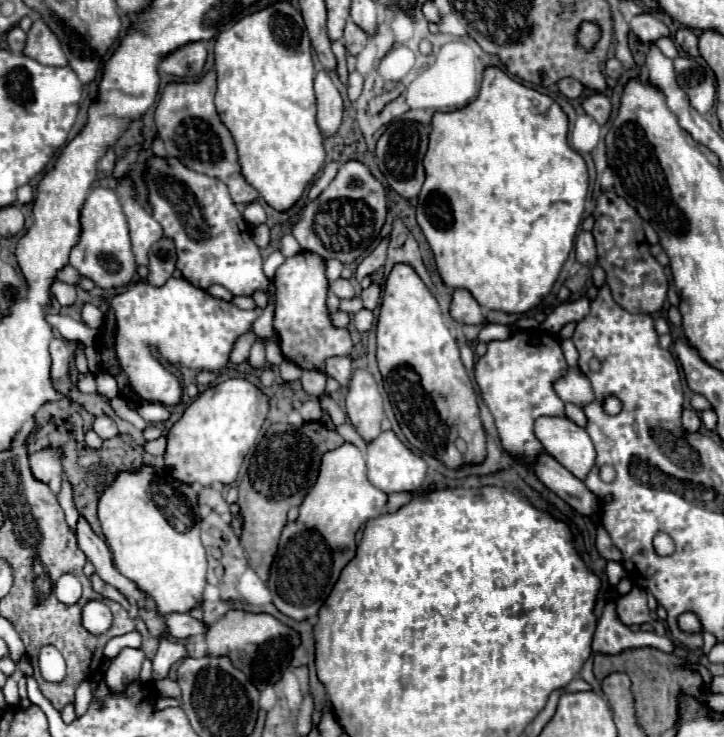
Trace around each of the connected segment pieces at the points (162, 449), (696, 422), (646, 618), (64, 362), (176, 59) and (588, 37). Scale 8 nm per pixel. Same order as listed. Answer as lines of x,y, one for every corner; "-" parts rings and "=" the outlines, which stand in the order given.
166,438
152,440
152,442
148,442
144,448
146,448
146,452
150,452
152,456
164,456
164,454
166,454
=
684,410
684,414
682,414
682,426
684,426
688,432
698,432
700,426
702,426
700,414
698,414
696,410
=
632,588
630,594
616,600
618,620
626,626
650,622
650,610
646,604
646,592
642,588
=
54,338
50,342
50,354
52,354
52,378
64,376
70,368
70,358
72,358
72,352
70,352
66,340
=
204,42
186,44
186,48
178,48
178,52
166,56
166,60
160,64
160,70
172,78
194,78
204,70
206,56
208,50
=
582,24
580,26
580,32
578,32
578,42
584,46
584,48
592,48
594,42
598,40
598,26
596,24

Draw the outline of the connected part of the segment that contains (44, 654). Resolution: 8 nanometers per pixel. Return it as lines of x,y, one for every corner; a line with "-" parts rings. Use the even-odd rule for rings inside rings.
54,646
40,650
40,672
50,682
62,682
66,678
66,662

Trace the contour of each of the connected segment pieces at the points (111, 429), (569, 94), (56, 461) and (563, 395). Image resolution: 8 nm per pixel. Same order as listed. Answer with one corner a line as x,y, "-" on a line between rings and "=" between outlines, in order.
98,416
94,420
94,432
98,432
104,440
108,440
108,438
118,434
118,428
116,428
116,424
114,424
114,420
110,416
=
562,78
562,80
558,82
558,90
560,90
566,98
578,98
578,96
582,94
584,86
582,86
578,80
574,80
574,78
=
44,448
34,454
30,454
30,468
34,476
42,482
46,482
54,494
62,488
64,478
64,466
62,466
62,448
=
568,368
556,382
554,392
560,396
562,402
572,402
576,406
584,406
594,400
594,392
590,380
580,372
580,368

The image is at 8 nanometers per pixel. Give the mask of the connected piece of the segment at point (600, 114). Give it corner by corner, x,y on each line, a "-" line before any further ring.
592,94
590,98
584,100
584,110
588,116
592,116
598,124
606,124
610,118
610,100
604,94

